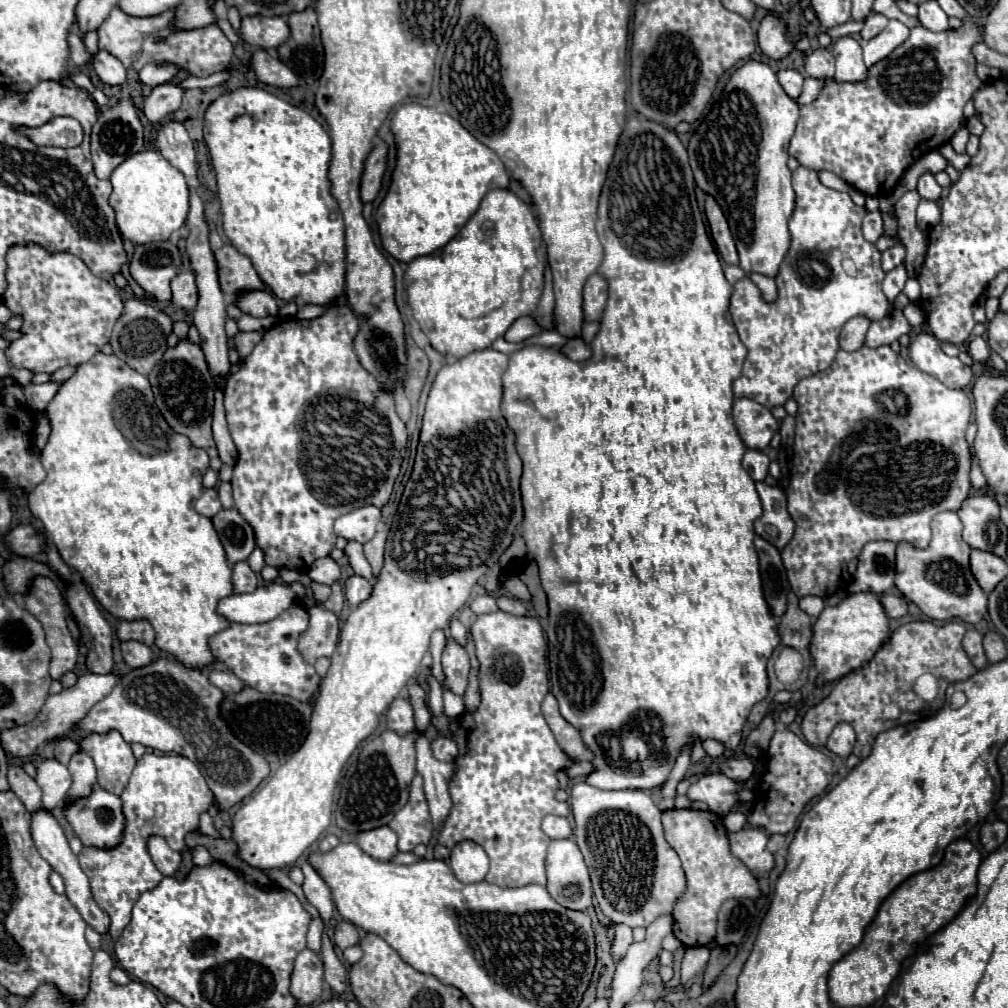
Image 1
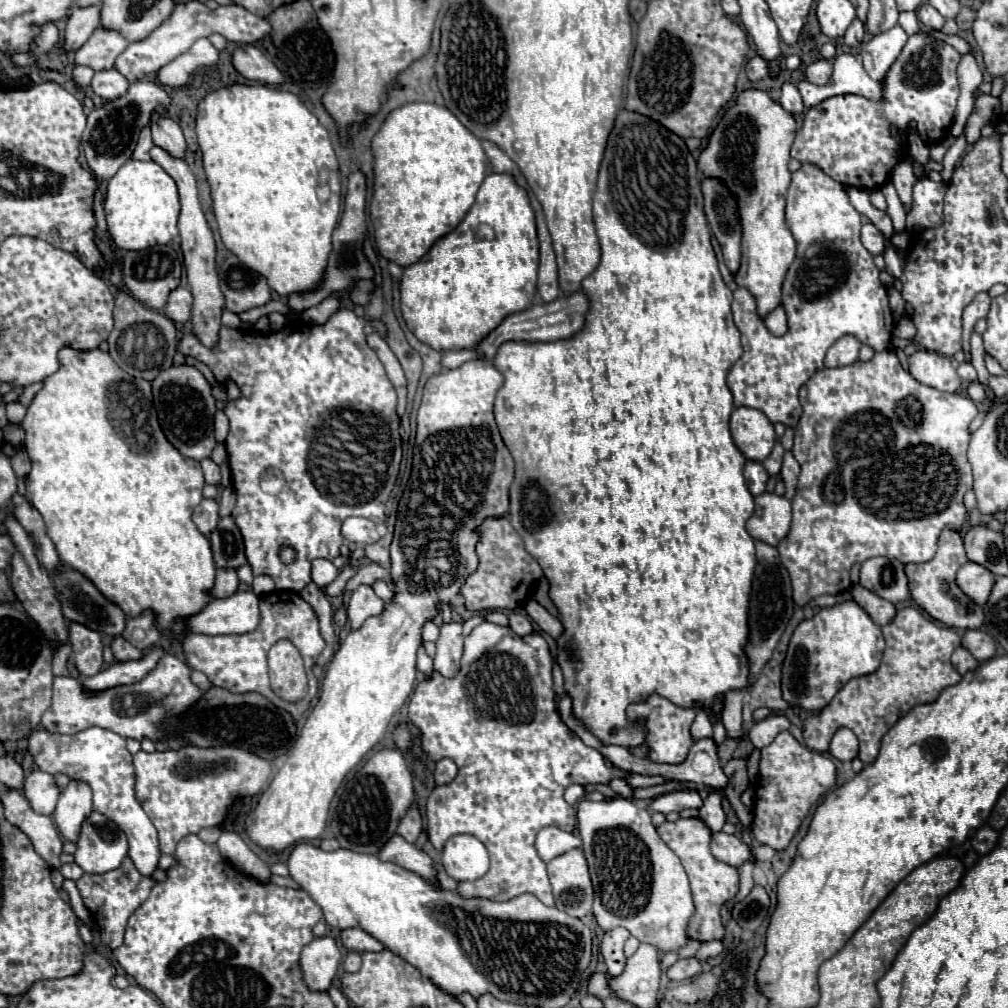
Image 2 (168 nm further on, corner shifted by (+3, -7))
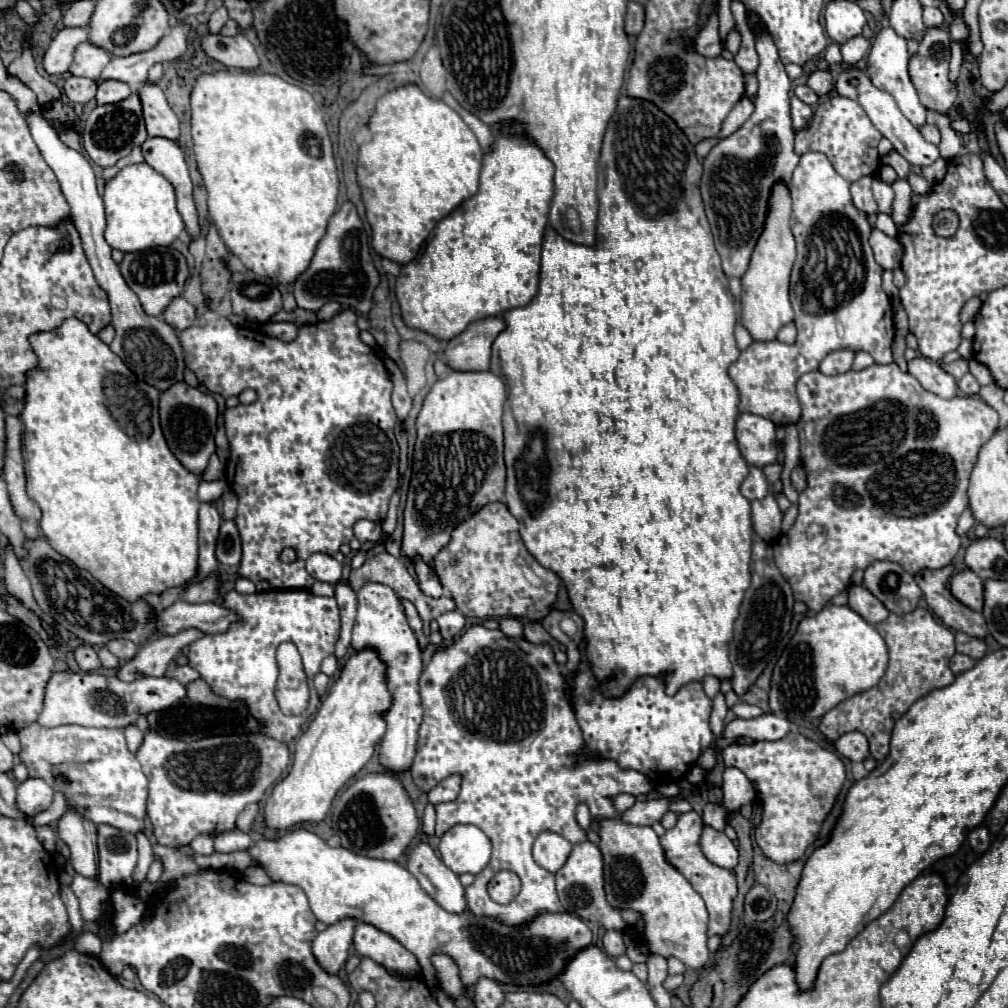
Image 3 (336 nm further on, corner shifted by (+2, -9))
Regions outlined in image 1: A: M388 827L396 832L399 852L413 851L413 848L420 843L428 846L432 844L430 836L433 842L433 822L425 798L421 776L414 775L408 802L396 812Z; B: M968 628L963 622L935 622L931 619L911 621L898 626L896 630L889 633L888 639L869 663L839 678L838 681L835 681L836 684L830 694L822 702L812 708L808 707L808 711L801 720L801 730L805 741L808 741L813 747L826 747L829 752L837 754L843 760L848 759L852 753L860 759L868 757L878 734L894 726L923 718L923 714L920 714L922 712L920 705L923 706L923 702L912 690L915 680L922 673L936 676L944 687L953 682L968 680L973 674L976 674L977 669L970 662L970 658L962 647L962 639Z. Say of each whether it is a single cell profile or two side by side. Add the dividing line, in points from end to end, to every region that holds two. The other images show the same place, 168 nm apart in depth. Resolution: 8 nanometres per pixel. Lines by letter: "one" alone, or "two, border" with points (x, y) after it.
A: one
B: two, border (825, 746), (830, 731), (840, 721), (845, 721), (855, 732), (853, 752)

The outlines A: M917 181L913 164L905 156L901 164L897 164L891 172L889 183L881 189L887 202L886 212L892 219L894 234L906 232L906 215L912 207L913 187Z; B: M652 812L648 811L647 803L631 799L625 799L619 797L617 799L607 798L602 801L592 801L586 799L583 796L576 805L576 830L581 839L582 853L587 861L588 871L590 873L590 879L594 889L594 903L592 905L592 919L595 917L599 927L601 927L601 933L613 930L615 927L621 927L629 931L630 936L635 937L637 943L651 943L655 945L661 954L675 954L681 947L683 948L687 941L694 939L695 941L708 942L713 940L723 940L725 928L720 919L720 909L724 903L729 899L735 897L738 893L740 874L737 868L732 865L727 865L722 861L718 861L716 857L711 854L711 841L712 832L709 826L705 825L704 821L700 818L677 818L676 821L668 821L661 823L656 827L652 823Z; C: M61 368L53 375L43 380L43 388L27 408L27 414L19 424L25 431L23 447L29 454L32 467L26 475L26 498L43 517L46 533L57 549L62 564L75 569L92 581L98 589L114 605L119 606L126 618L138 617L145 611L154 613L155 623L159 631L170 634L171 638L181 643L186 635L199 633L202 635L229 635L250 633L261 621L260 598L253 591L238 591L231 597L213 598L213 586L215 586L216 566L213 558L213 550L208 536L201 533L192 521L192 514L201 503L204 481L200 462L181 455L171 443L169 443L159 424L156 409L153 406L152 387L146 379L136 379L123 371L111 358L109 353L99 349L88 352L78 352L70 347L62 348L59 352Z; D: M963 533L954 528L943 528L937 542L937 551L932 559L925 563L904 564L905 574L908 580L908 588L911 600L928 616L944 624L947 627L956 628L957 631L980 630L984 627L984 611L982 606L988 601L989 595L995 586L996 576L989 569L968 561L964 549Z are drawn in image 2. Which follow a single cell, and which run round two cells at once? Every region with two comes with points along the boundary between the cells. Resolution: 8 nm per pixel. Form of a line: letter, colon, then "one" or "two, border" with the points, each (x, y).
A: two, border (890, 180), (898, 196), (906, 212)
B: two, border (656, 827), (658, 836), (678, 858), (687, 875), (694, 907), (685, 928), (690, 938)
C: two, border (214, 598), (185, 621), (186, 628), (189, 631)
D: two, border (967, 559), (956, 571), (955, 582), (972, 600), (981, 606)

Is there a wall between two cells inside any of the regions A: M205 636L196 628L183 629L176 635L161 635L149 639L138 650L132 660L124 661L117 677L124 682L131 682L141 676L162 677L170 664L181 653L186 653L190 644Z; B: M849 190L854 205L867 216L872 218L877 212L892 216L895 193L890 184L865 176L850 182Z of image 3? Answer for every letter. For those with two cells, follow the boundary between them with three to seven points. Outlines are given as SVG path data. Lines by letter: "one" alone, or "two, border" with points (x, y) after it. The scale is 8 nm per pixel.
A: one
B: two, border (873, 180), (870, 183), (870, 190), (878, 211)

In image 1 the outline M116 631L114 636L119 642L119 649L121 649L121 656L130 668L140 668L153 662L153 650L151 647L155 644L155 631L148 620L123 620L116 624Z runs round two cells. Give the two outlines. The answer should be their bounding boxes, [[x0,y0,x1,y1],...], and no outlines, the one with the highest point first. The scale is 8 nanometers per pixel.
[[114,620,155,647],[119,640,153,668]]

